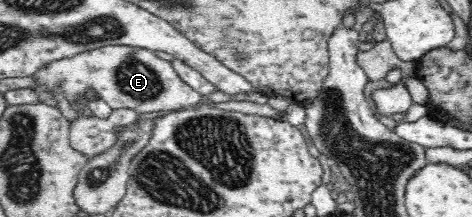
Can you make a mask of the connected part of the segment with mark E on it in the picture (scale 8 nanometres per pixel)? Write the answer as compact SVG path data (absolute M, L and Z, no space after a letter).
M111 45L72 56L70 59L56 60L46 64L38 72L30 74L39 87L52 92L56 87L64 93L68 101L83 100L88 88L110 105L111 109L131 108L138 113L180 111L202 102L202 95L184 83L176 74L170 61L158 58L154 51L144 48Z

